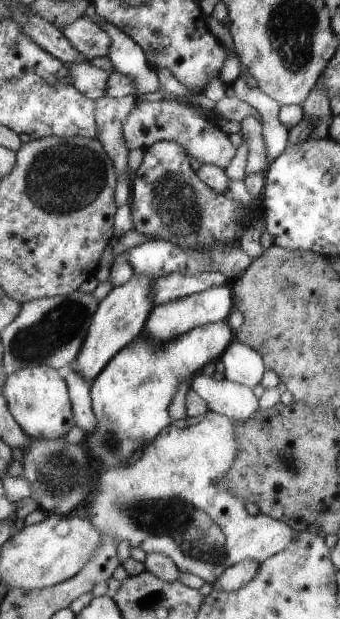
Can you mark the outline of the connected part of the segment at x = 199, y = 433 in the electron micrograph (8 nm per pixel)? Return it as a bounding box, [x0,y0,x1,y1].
[86,410,297,584]

